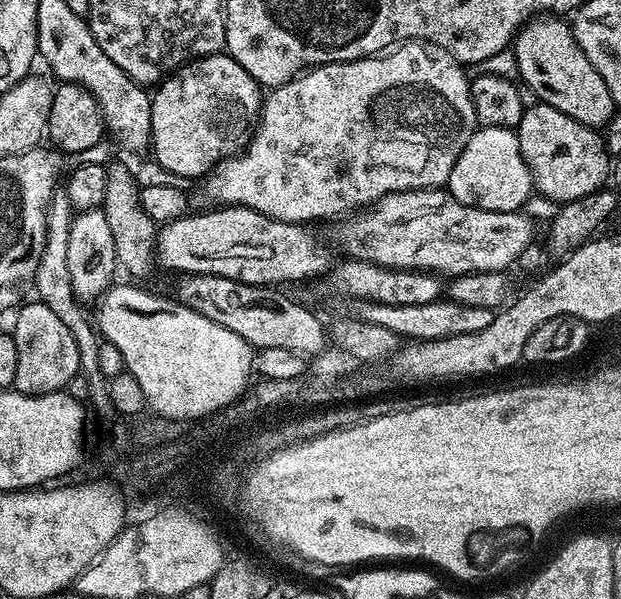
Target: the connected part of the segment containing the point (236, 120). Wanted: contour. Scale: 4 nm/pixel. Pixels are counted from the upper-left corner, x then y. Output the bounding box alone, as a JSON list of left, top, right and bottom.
[151,52,261,177]

